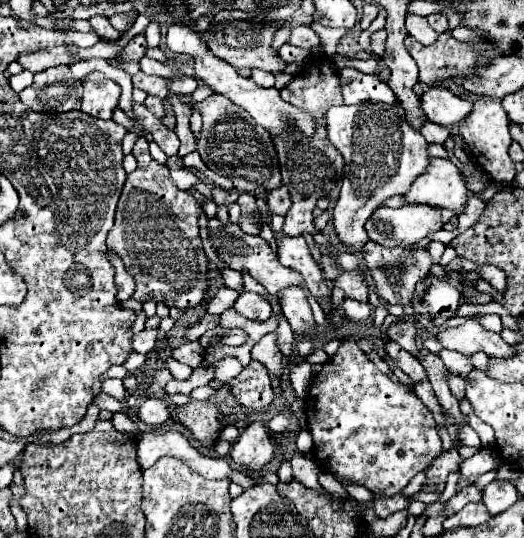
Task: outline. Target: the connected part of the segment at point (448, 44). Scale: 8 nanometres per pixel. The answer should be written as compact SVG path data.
M449 32L439 34L431 46L419 44L415 38L405 38L405 48L413 52L413 60L419 66L419 80L427 86L443 82L453 76L467 76L483 62L481 56L467 42L455 40Z

